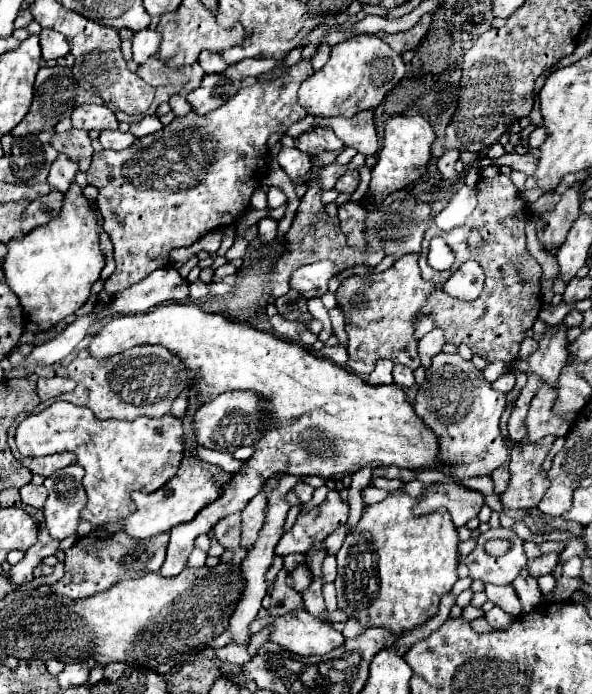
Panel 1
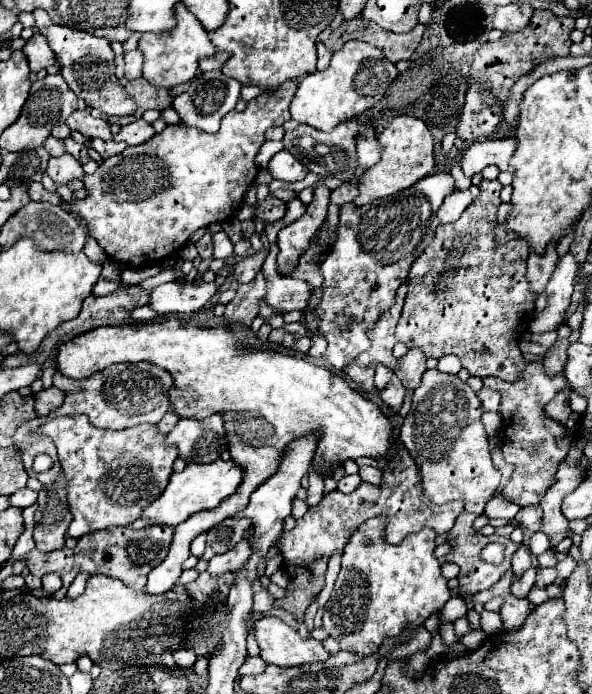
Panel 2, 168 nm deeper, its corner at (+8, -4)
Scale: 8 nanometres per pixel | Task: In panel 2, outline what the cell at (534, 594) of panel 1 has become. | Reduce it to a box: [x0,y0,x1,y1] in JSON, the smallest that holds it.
[511,545,533,581]

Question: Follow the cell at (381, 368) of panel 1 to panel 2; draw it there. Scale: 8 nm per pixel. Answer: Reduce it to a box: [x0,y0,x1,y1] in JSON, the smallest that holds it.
[375,365,393,391]

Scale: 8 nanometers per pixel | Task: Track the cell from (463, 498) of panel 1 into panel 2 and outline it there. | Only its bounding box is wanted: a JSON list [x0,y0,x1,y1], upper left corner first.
[277,445,463,621]

